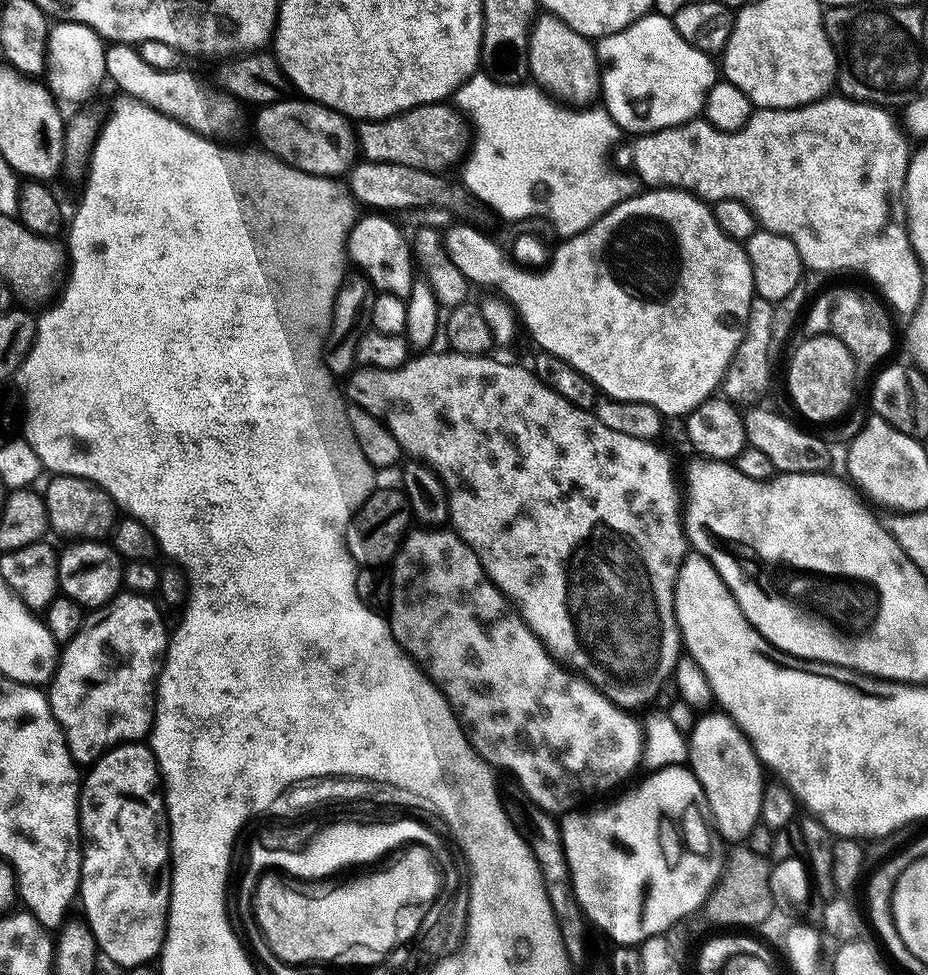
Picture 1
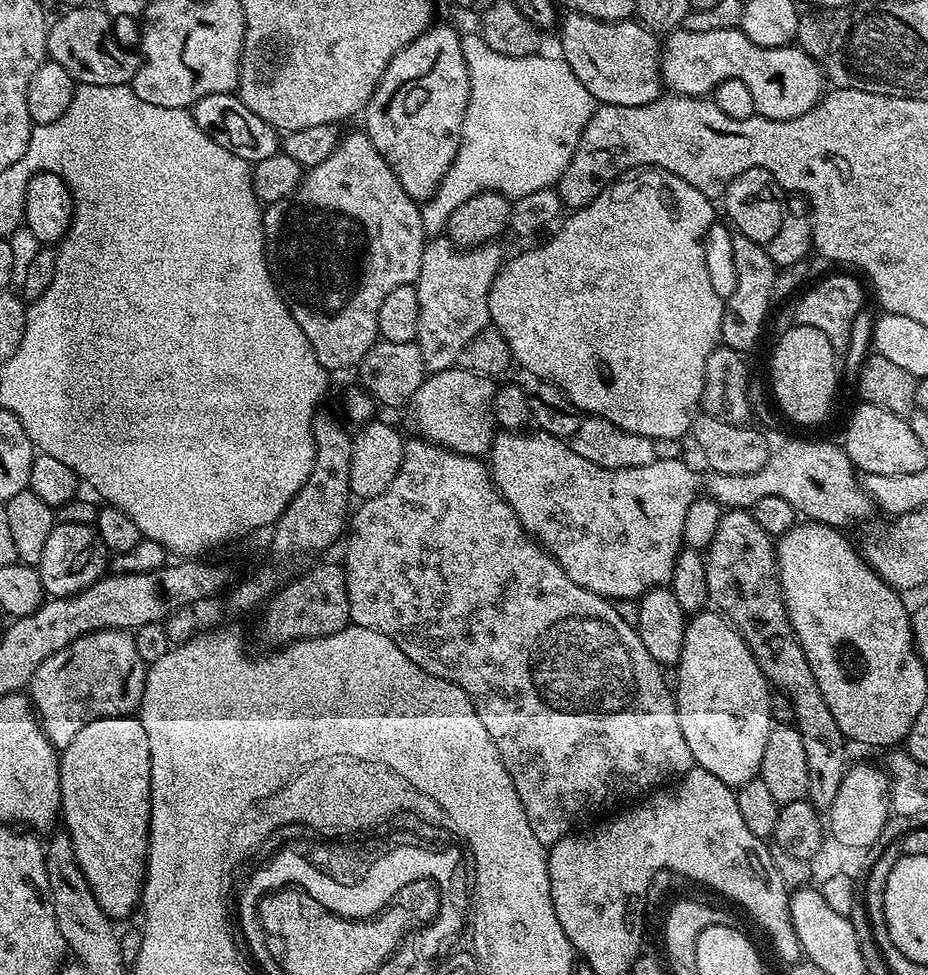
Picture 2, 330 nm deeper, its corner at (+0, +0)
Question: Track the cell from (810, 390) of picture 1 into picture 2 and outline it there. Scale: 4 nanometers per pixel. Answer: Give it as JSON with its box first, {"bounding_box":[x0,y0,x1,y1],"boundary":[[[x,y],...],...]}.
{"bounding_box":[772,326,838,424],"boundary":[[[791,326],[780,336],[776,349],[772,352],[772,392],[780,403],[780,408],[796,424],[816,424],[828,416],[832,408],[832,399],[836,396],[836,360],[838,353],[830,346],[830,338],[814,326]]]}

